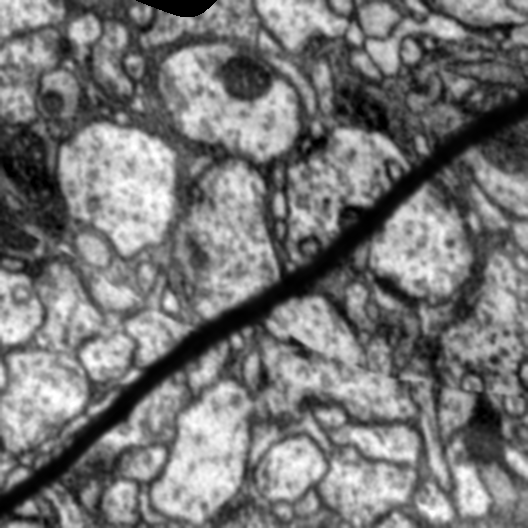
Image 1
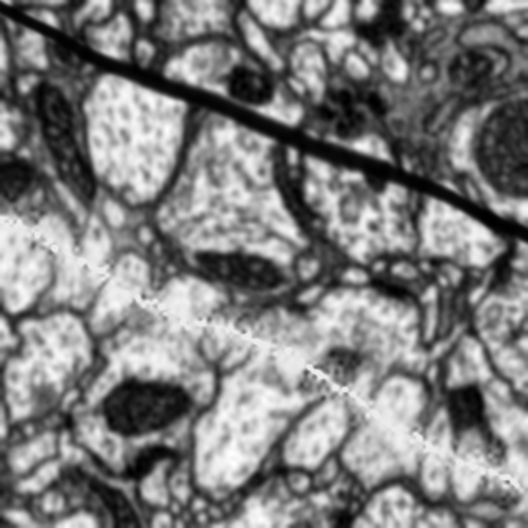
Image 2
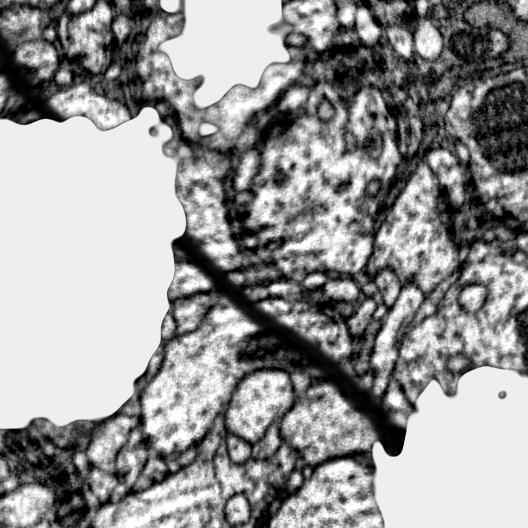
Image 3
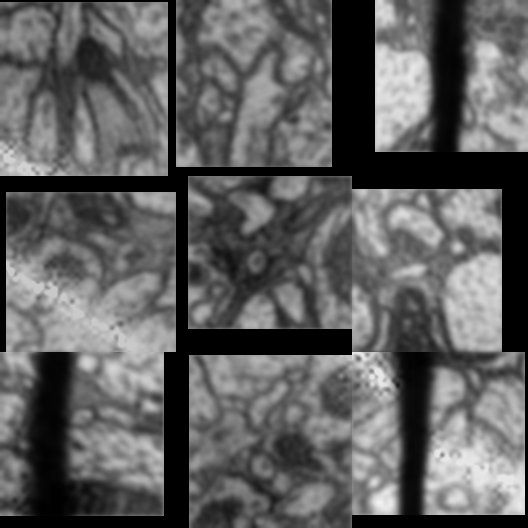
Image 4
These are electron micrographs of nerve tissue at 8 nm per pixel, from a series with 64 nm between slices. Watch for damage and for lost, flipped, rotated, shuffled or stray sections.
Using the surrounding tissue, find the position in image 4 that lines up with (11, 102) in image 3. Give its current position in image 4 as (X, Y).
(378, 315)

